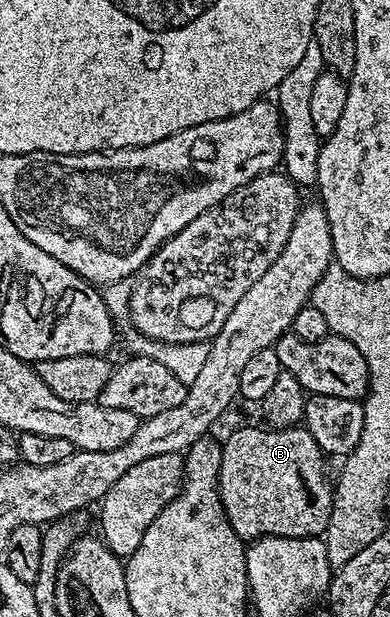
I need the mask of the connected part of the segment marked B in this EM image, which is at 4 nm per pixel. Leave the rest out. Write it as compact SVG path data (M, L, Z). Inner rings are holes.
M242 424L236 428L230 429L229 439L220 443L221 447L221 463L217 469L217 477L215 479L215 489L219 495L219 501L223 506L223 512L227 516L227 520L231 524L231 528L235 528L235 532L243 540L252 540L255 538L266 538L267 536L283 536L284 538L321 538L325 533L329 517L331 516L331 508L333 507L333 492L331 482L325 479L325 466L323 455L319 444L315 444L315 436L311 436L311 432L306 430L304 425L289 426L285 430L275 430L272 428L264 428L260 430L257 426L248 426Z

